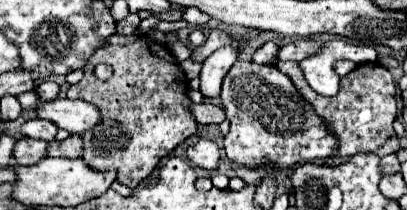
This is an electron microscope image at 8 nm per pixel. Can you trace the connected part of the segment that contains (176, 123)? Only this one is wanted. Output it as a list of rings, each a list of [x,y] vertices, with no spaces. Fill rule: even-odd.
[[[142,34],[136,40],[120,46],[108,44],[98,48],[84,66],[84,78],[68,88],[68,98],[94,102],[100,106],[102,122],[96,130],[82,134],[84,154],[82,158],[100,168],[116,168],[118,180],[130,188],[136,188],[178,144],[196,134],[198,122],[190,112],[192,100],[188,98],[188,78],[180,68],[174,54],[160,42]],[[106,62],[114,68],[110,80],[94,78],[96,64]]]

